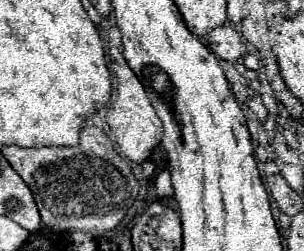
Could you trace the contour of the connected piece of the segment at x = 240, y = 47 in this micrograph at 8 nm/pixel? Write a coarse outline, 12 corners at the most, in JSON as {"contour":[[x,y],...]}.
{"contour":[[222,25],[208,47],[224,61],[240,61],[250,49],[240,33]]}

